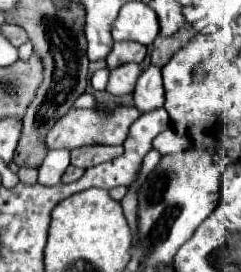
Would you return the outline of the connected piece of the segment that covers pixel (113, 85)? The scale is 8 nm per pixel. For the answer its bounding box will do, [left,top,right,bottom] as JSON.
[106,63,142,95]

